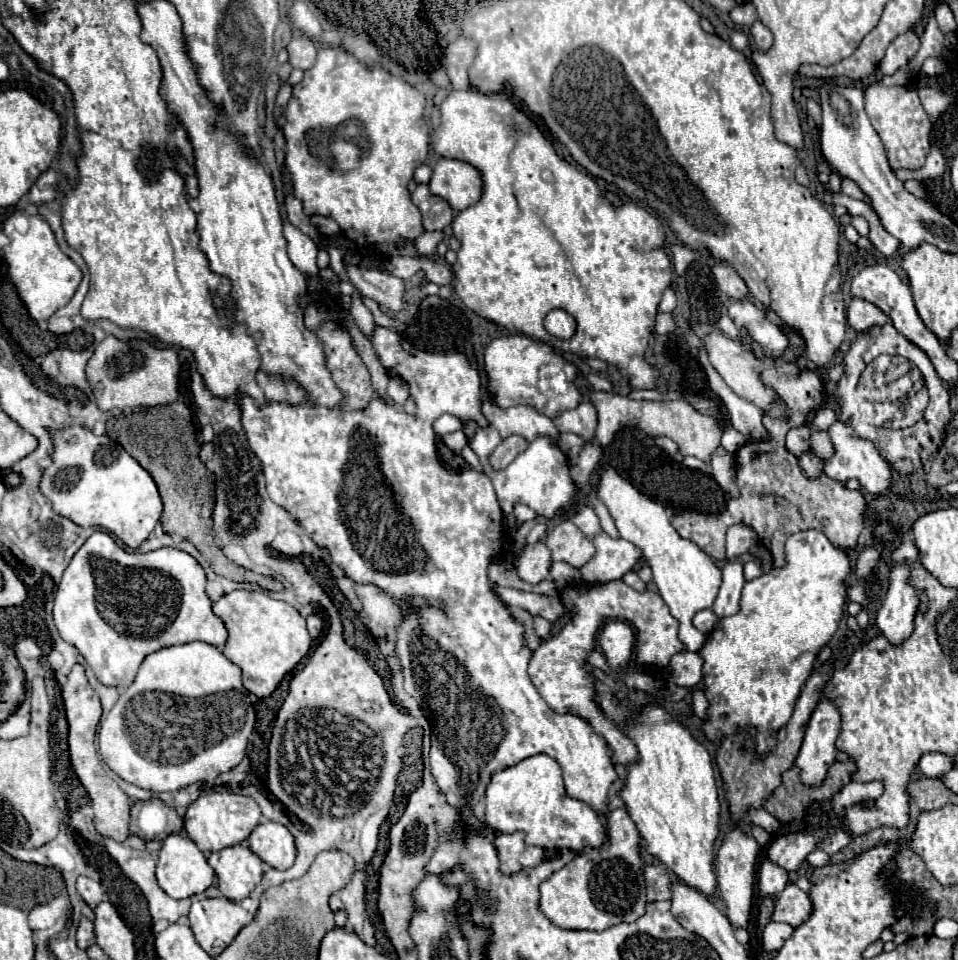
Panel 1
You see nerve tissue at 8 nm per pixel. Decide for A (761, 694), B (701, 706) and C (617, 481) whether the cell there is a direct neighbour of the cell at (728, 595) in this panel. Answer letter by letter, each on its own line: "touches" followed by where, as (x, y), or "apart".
A: touches (739, 603)
B: apart
C: touches (719, 586)

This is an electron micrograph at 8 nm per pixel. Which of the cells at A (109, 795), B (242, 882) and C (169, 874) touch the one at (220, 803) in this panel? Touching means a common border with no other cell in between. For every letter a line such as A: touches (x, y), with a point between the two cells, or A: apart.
A: apart
B: touches (226, 847)
C: touches (194, 843)

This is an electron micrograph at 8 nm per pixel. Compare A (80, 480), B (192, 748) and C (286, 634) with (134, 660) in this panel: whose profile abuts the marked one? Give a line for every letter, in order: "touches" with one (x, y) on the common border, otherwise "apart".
A: touches (117, 540)
B: touches (166, 647)
C: touches (223, 623)

